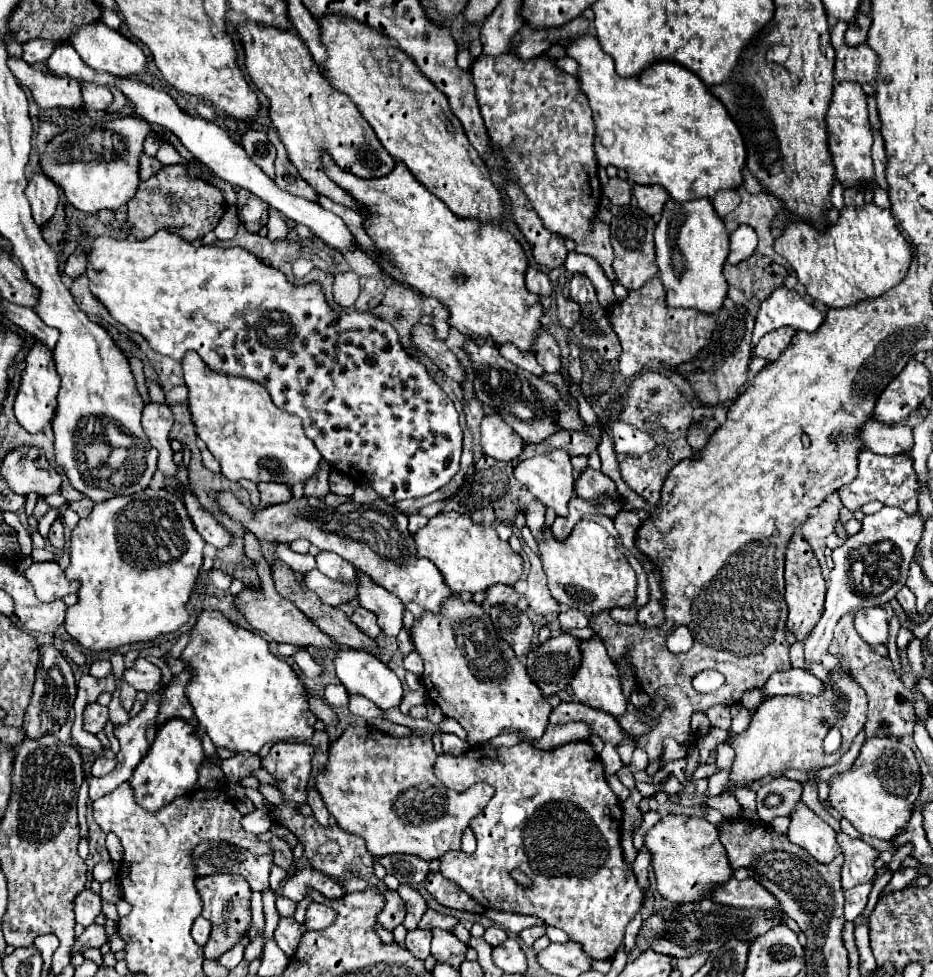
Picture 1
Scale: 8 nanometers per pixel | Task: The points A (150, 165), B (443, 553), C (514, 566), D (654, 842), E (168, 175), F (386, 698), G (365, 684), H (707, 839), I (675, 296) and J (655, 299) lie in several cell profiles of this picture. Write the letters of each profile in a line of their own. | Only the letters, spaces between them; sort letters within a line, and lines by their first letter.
A
B C
D H
E
F G
I
J

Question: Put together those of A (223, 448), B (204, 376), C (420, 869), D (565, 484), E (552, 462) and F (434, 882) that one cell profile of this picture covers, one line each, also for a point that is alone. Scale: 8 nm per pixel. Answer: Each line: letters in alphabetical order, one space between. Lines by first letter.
A B
C
D E
F

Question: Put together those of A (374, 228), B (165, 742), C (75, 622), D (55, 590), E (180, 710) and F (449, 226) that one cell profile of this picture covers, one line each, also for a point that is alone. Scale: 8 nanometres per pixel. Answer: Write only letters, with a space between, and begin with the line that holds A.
A F
B
C
D
E

